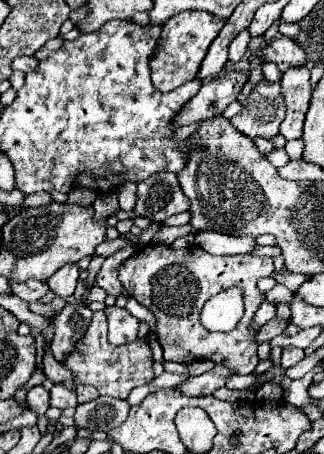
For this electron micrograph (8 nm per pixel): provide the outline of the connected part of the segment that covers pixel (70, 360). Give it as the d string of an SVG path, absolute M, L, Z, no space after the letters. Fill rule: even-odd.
M96 311L88 325L86 335L80 339L73 351L64 357L64 367L72 371L74 385L92 385L98 389L100 395L120 397L126 399L128 393L144 383L154 379L152 373L152 349L150 349L150 335L136 337L136 341L126 343L124 347L112 347L108 343L108 329L106 329L106 315Z

